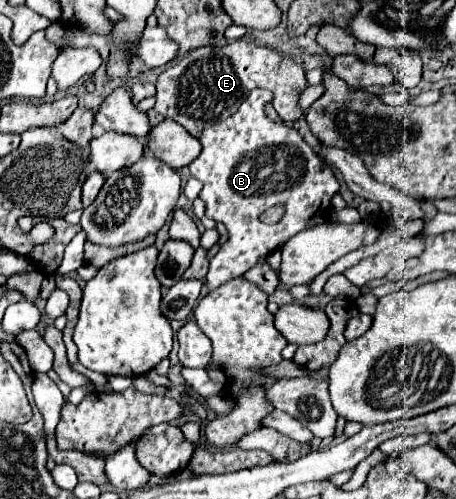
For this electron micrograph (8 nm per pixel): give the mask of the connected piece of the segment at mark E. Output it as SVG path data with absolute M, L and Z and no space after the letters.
M234 40L226 46L196 48L178 64L166 68L156 82L158 92L154 110L164 118L176 120L198 138L210 124L218 124L232 116L254 88L266 88L274 94L272 104L282 120L292 124L304 116L304 110L298 106L300 94L308 88L302 66L290 56L248 40Z

